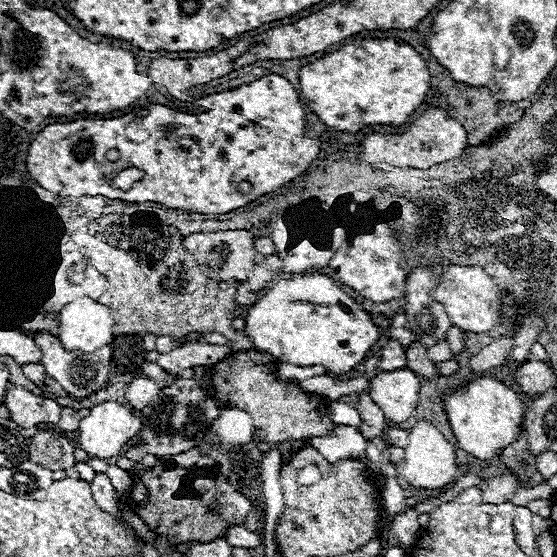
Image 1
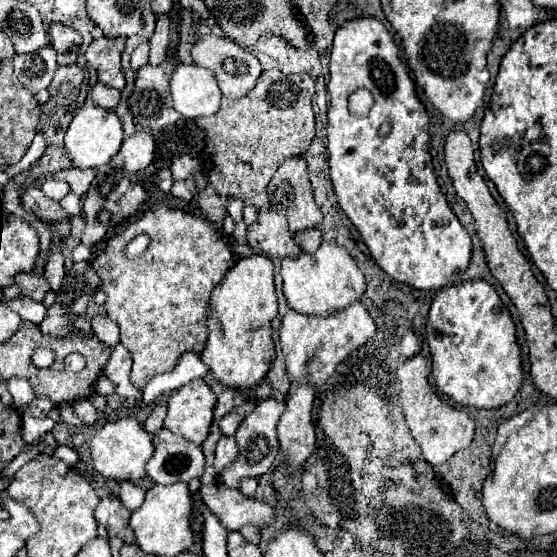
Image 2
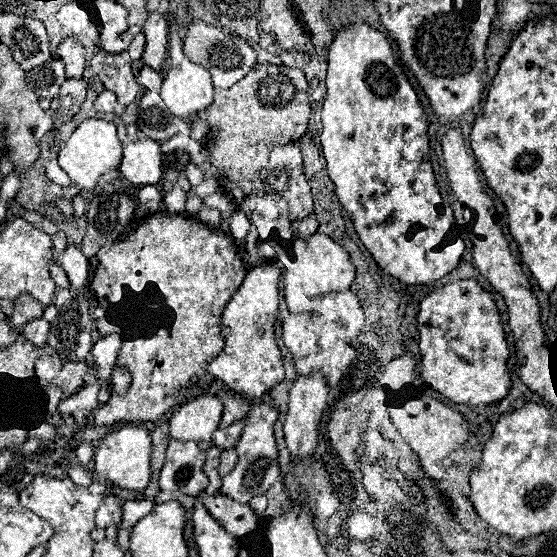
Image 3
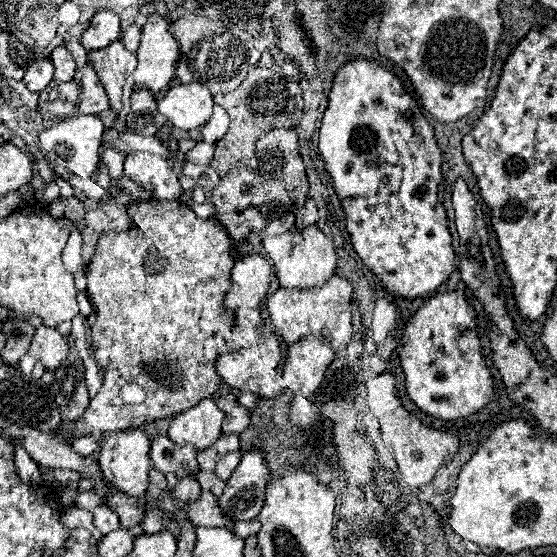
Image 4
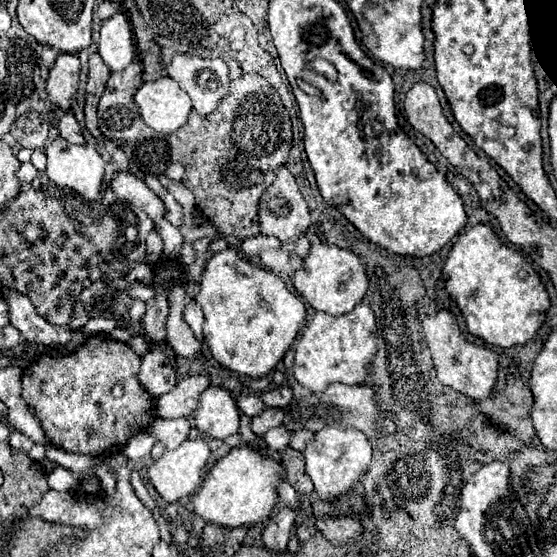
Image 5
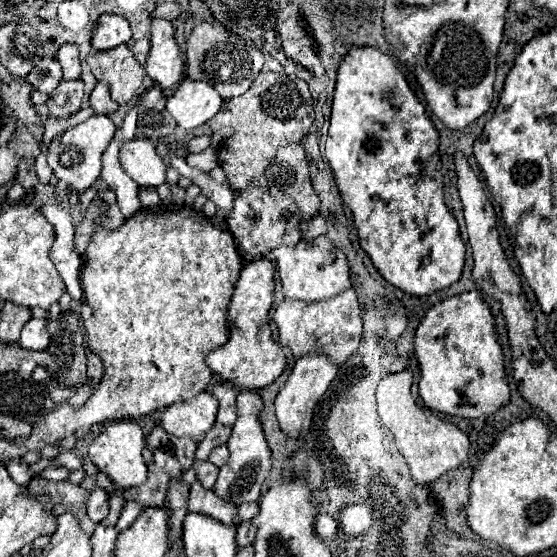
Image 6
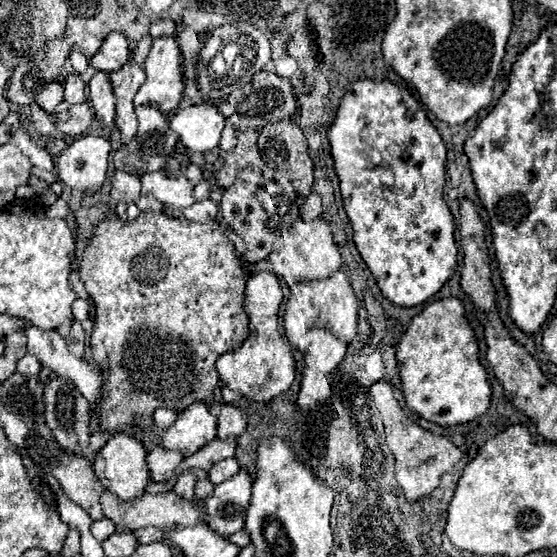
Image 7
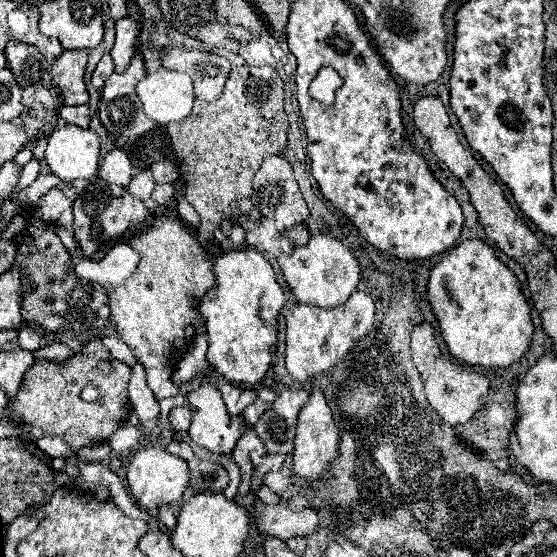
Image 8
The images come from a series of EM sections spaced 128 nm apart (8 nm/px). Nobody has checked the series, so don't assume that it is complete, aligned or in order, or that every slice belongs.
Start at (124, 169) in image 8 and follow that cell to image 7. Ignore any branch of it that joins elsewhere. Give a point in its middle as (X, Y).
(173, 189)

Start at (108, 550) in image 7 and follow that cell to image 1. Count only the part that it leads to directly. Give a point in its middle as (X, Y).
(523, 522)

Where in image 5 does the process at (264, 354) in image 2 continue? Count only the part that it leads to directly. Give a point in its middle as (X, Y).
(251, 320)

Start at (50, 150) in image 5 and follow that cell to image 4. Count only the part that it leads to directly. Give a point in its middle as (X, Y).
(71, 149)

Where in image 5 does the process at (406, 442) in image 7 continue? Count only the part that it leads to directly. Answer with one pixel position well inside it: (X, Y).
(472, 370)

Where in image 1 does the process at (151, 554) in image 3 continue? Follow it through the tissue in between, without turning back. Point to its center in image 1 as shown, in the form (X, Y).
(484, 415)

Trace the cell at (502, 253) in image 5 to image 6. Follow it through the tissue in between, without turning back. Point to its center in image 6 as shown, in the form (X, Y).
(463, 372)

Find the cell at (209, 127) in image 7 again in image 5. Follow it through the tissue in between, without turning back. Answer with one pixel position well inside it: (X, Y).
(165, 108)

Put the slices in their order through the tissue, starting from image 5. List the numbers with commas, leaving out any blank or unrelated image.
5, 1, 8, 2, 3, 6, 4, 7

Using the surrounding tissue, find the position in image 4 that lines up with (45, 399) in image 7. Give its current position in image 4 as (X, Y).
(49, 398)

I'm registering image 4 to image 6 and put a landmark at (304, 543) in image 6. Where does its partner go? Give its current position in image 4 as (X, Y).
(312, 550)

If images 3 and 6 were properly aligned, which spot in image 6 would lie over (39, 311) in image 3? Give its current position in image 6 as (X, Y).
(34, 304)

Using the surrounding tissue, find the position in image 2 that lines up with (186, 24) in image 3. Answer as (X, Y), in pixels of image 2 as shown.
(191, 31)

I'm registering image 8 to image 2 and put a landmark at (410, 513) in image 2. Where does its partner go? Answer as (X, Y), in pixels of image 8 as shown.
(437, 486)

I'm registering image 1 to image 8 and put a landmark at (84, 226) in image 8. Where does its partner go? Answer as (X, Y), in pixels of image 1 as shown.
(182, 446)

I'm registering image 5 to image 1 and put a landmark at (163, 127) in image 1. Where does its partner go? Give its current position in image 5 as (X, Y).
(374, 104)

